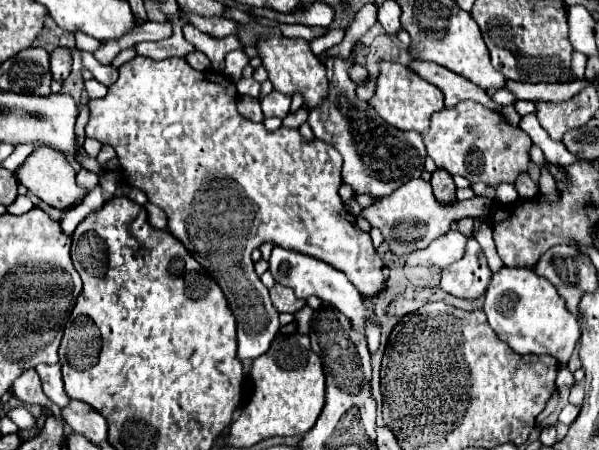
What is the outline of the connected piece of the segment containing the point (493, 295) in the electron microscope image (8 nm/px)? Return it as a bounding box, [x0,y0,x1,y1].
[483,266,581,364]

